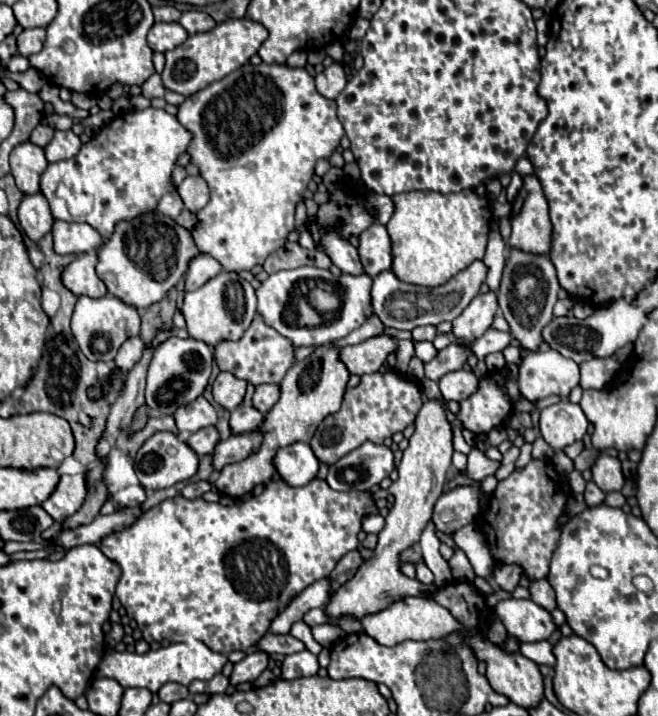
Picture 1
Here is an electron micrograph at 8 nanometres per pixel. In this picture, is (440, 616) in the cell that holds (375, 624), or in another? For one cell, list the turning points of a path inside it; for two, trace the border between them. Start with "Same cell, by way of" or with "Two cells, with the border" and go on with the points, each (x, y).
Same cell, by way of (412, 625)

